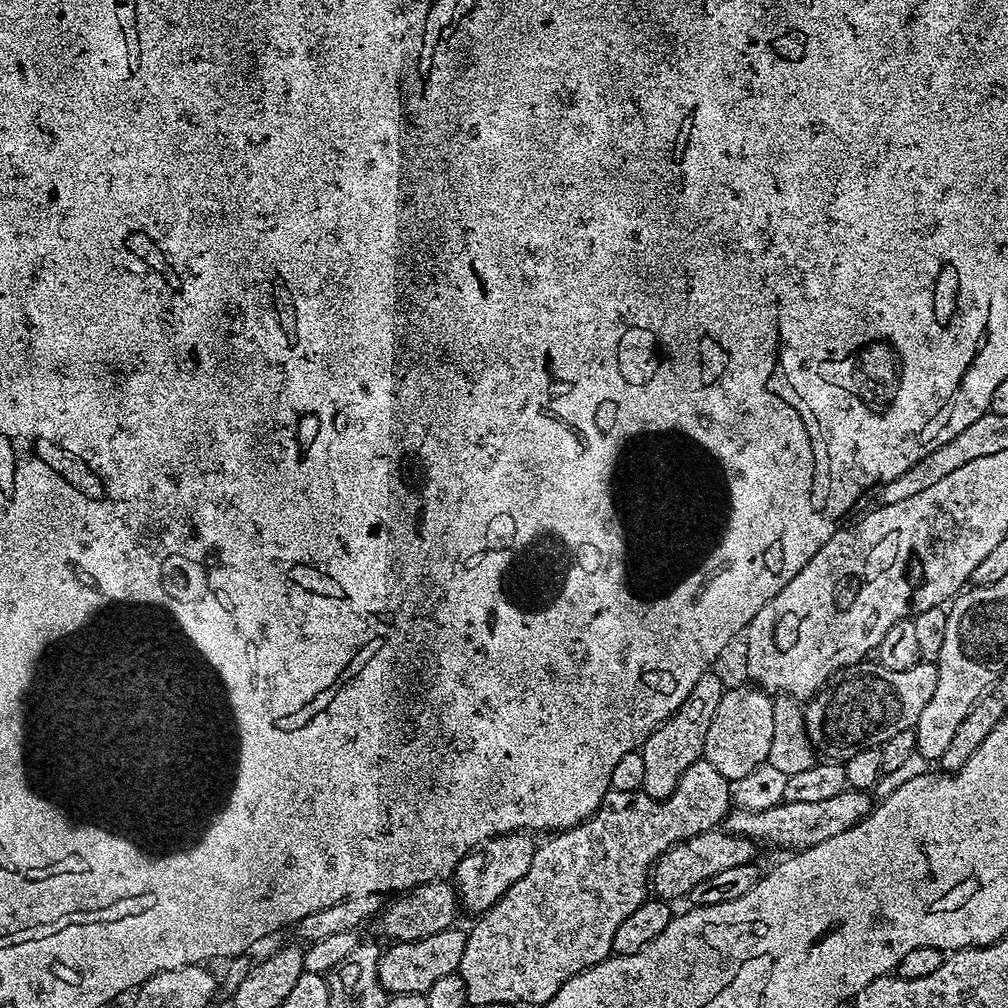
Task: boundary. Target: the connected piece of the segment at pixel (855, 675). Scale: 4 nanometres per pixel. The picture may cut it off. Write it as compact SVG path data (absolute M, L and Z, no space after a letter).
M879 662L854 663L848 668L840 669L811 700L807 701L806 707L803 709L805 730L808 732L809 739L812 740L813 748L821 757L827 758L832 762L846 761L858 750L862 750L863 748L879 748L881 744L886 742L886 738L894 738L894 734L900 733L901 730L915 728L922 710L926 707L926 702L930 702L930 698L934 694L934 686L938 686L938 670L935 663L921 662L910 666L910 670L886 670L886 666L882 666Z

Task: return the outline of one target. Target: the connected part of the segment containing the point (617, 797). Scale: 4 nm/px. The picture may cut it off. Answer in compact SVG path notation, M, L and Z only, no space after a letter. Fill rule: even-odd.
M701 758L682 774L678 786L674 786L674 794L665 800L650 798L642 790L609 790L596 813L587 820L549 835L545 839L548 841L537 847L530 870L502 894L491 910L477 919L480 921L473 928L467 929L466 950L462 950L459 973L462 982L466 982L469 1005L506 1002L510 1006L542 1006L550 1002L570 978L613 955L612 943L618 926L649 899L650 869L656 859L678 842L699 832L719 829L725 823L733 807L728 785L729 781L722 778L708 760Z

